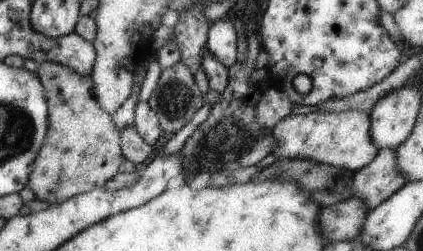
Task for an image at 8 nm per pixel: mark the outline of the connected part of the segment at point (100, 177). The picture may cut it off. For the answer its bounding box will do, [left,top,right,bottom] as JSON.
[27,62,124,206]

